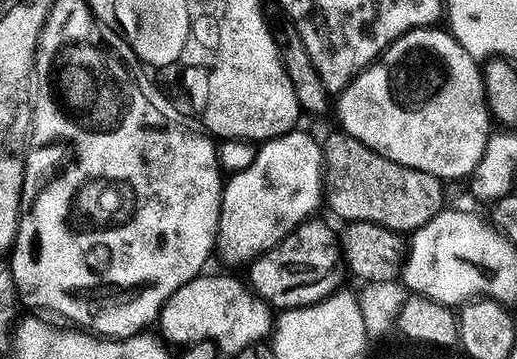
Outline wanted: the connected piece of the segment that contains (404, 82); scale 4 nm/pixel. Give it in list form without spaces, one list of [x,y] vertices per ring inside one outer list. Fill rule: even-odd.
[[[411,28],[405,36],[398,37],[384,52],[382,62],[373,62],[357,71],[356,77],[339,89],[334,112],[336,108],[343,132],[358,138],[370,150],[382,154],[382,158],[390,158],[390,162],[398,162],[404,168],[422,170],[441,182],[463,181],[478,166],[494,124],[485,97],[481,65],[466,54],[451,31],[441,28]]]

